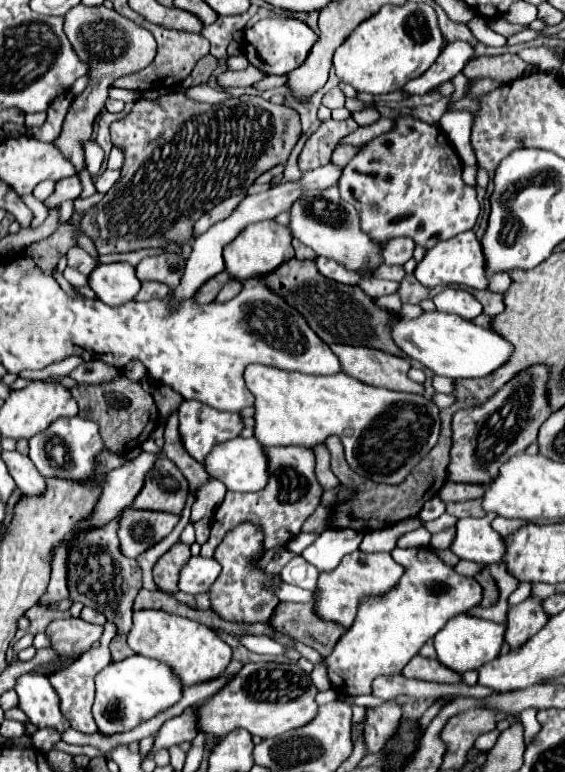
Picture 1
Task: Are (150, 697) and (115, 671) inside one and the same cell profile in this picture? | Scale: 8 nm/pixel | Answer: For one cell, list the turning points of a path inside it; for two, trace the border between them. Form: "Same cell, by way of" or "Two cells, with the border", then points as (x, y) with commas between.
Same cell, by way of (130, 689)

